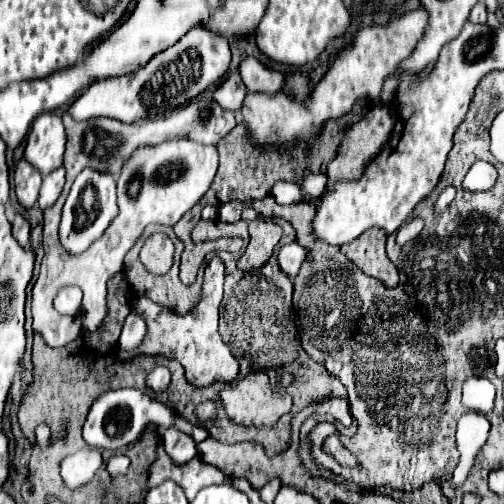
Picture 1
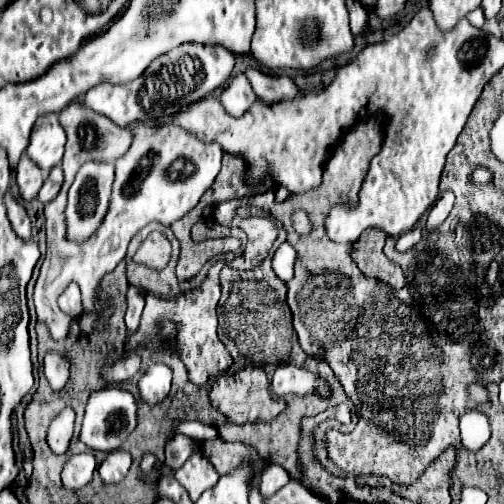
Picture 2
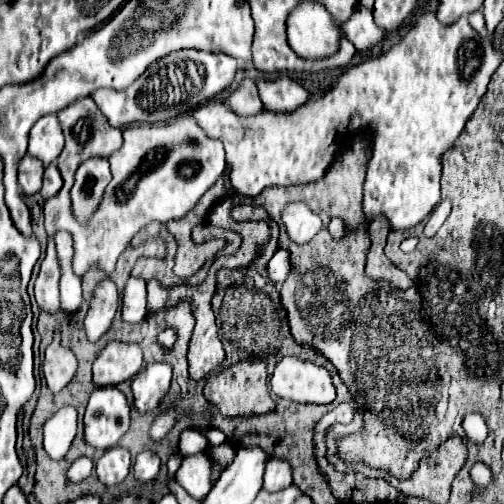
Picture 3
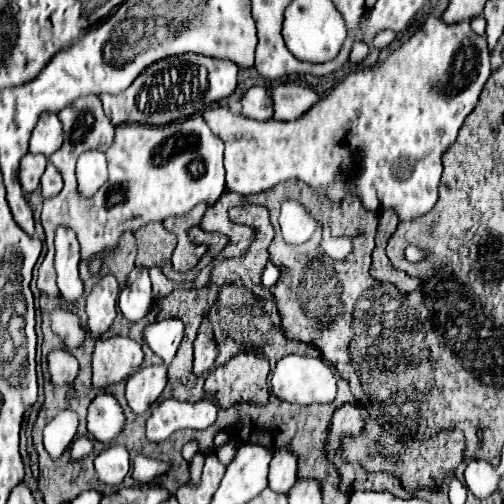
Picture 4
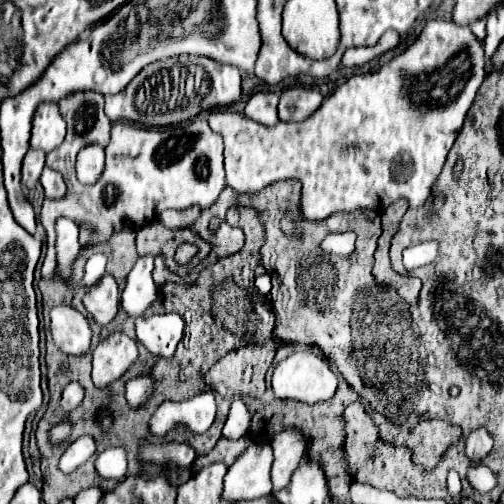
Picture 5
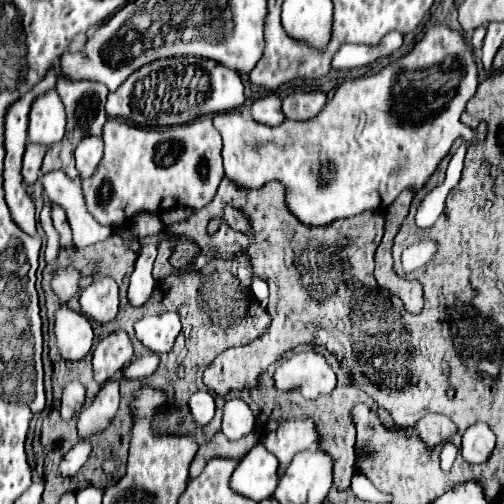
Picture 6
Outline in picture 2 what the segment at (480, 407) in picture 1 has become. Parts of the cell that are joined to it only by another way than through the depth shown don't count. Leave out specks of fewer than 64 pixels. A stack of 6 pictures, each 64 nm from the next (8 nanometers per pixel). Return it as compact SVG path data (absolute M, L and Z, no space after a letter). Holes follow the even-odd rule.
M470 382L468 384L468 396L474 404L486 404L488 402L488 388L486 384L480 382Z

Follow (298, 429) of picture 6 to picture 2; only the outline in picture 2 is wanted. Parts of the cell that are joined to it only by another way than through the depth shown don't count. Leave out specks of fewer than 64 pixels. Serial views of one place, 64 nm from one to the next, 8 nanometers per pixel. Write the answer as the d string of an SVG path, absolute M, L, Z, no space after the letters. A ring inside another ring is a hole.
M268 464L264 470L264 476L260 480L260 492L264 498L270 498L272 494L276 494L284 484L288 484L290 476L284 468L280 468L278 464Z

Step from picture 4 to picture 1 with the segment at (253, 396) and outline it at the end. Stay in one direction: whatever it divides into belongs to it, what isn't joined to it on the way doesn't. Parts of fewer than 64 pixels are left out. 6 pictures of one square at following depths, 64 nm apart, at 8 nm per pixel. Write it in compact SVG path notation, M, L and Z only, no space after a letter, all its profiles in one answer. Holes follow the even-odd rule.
M208 266L208 276L204 280L204 292L200 304L186 316L178 316L172 310L152 302L150 298L136 298L136 314L140 314L148 324L148 336L144 344L136 350L116 352L116 360L131 361L138 354L146 356L166 356L178 360L184 368L184 376L192 386L210 386L212 382L232 382L238 376L238 362L230 348L218 334L218 308L222 302L224 266ZM202 322L208 322L208 330L202 330ZM256 372L256 374L248 374L236 386L226 386L226 390L222 390L222 406L224 406L226 414L230 416L230 420L234 420L236 424L256 426L256 428L270 428L286 412L290 412L292 400L286 392L276 390L270 382L270 378L264 372Z

